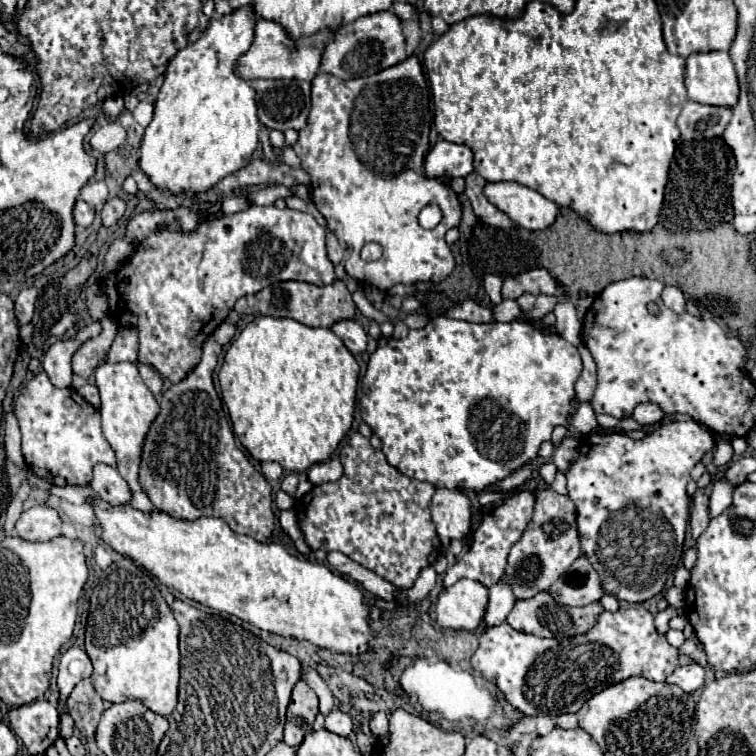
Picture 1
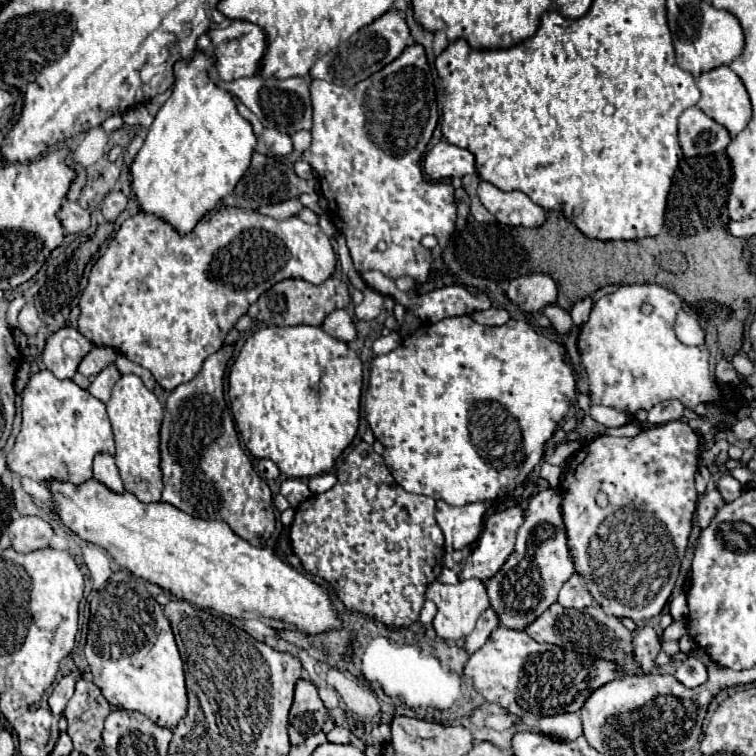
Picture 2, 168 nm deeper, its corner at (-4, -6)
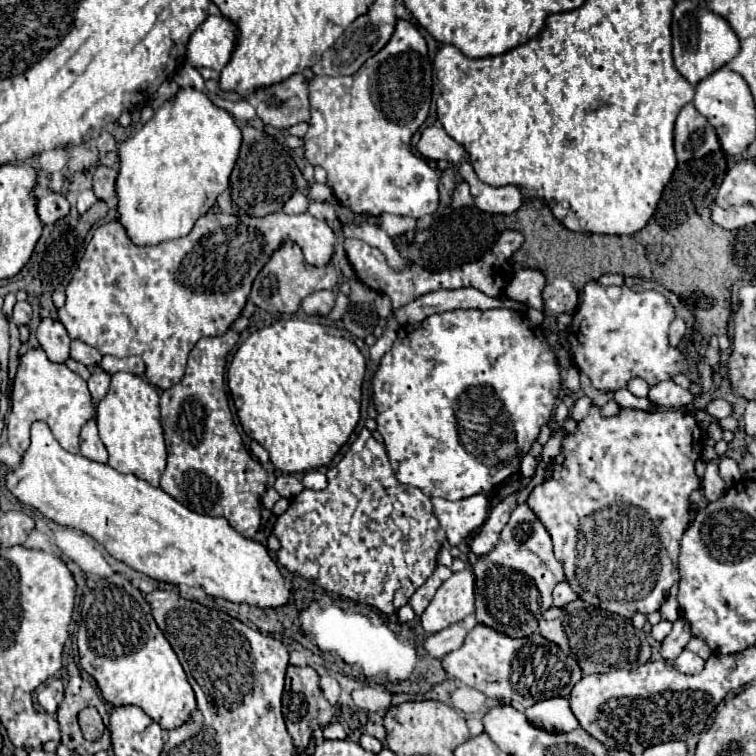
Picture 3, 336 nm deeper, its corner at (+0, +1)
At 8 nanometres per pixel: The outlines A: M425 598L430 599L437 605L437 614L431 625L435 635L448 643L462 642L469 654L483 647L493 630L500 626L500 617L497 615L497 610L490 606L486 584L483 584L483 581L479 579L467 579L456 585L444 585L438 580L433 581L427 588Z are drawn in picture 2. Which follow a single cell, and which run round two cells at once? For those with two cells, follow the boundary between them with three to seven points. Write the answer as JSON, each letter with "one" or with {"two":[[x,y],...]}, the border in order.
{"A":{"two":[[489,605],[478,617],[473,630],[461,641]]}}

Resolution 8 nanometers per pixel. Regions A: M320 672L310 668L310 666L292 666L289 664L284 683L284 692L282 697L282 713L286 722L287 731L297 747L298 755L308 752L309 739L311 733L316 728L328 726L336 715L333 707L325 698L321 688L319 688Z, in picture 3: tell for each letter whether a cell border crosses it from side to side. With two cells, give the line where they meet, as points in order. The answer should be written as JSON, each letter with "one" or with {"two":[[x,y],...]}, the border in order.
{"A":"one"}

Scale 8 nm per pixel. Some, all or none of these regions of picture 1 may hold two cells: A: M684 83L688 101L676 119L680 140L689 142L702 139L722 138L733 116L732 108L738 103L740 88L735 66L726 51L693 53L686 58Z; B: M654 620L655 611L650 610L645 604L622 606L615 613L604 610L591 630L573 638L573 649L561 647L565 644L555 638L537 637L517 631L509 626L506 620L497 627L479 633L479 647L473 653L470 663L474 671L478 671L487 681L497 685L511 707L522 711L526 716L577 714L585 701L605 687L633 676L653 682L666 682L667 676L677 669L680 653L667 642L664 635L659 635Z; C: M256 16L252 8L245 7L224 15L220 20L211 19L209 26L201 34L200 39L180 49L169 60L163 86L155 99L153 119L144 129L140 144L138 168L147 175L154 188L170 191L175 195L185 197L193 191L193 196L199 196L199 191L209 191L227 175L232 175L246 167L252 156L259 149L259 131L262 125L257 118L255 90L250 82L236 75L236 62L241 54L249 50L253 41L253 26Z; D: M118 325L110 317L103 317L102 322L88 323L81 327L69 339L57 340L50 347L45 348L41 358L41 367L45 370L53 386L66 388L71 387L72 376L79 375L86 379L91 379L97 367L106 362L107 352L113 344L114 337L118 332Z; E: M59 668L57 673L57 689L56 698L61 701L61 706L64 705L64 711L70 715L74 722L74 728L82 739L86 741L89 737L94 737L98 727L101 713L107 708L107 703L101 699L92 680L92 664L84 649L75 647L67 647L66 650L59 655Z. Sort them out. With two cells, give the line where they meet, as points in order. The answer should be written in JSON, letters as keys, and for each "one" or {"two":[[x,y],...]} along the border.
{"A":{"two":[[688,100],[710,104],[731,108]]},"B":"one","C":"one","D":{"two":[[101,323],[100,332],[96,336],[89,338],[72,356],[71,370],[74,373]]},"E":{"two":[[89,678],[83,678],[72,689],[65,699],[64,705]]}}

